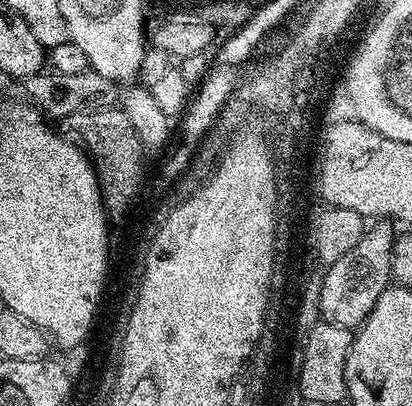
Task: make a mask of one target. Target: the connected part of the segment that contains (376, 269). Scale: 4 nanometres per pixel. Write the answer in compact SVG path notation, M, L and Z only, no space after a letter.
M384 228L365 231L364 237L350 250L334 262L325 275L321 290L320 316L323 323L337 324L343 328L359 329L374 310L374 302L390 286L392 280L392 242L393 233Z

